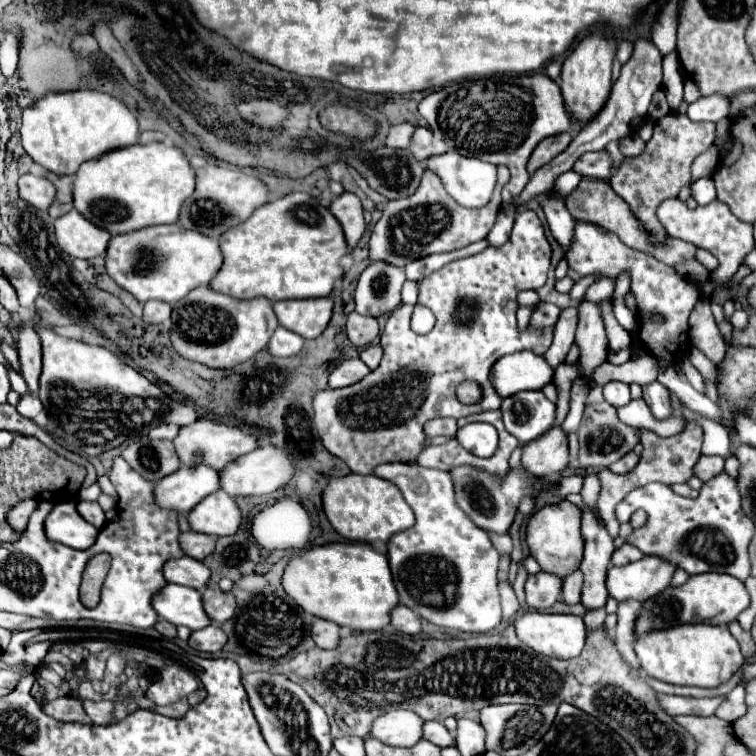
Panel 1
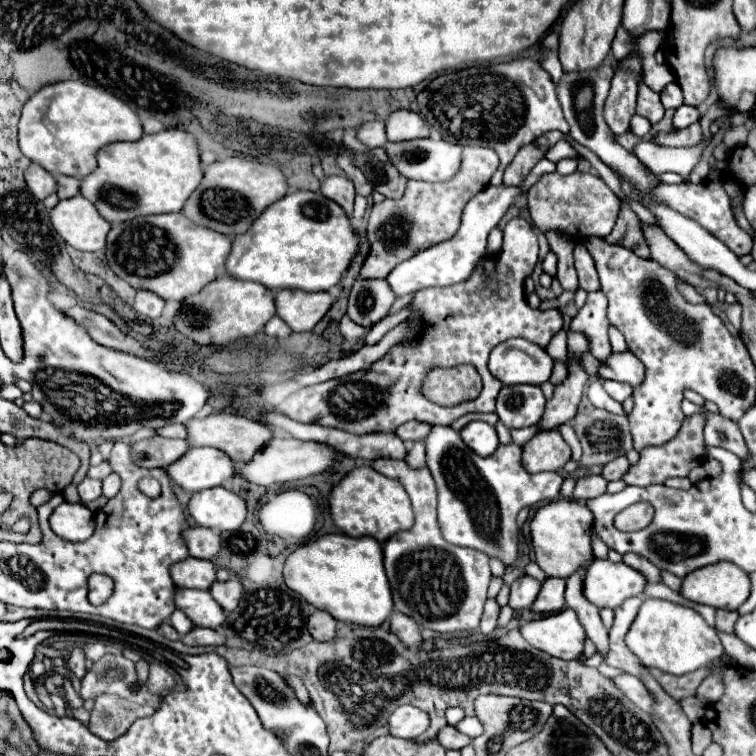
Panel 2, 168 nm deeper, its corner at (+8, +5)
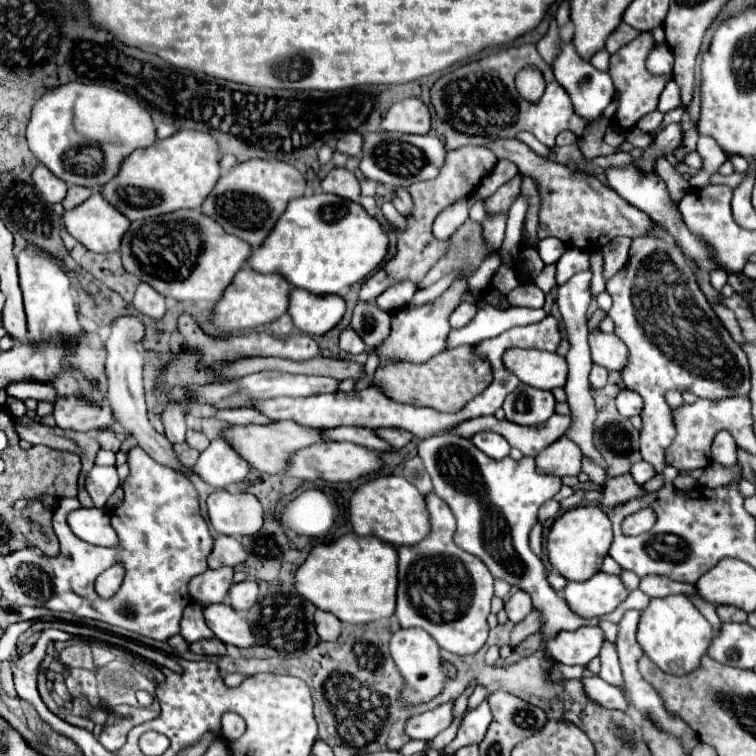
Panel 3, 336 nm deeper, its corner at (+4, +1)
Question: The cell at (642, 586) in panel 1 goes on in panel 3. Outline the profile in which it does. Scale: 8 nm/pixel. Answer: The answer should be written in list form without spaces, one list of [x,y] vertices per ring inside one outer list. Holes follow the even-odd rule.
[[[596,572],[584,582],[568,582],[564,588],[564,598],[570,608],[584,618],[614,612],[628,598],[628,594],[630,590],[624,586],[620,576],[606,572]]]

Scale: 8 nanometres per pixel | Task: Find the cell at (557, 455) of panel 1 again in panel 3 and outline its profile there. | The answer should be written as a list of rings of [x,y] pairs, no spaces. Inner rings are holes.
[[[566,436],[552,442],[548,448],[536,454],[536,472],[554,476],[576,476],[580,474],[582,450]]]

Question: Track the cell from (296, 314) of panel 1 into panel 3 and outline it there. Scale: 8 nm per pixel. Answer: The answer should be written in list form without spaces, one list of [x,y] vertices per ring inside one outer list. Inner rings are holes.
[[[292,288],[290,290],[290,304],[288,304],[288,316],[292,318],[294,326],[310,336],[326,334],[330,328],[334,328],[342,314],[346,310],[346,304],[342,296],[328,294],[312,294],[308,290]]]

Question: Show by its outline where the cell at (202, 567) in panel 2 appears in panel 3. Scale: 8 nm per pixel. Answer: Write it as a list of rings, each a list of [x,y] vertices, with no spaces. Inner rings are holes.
[[[222,566],[216,570],[206,570],[204,574],[198,574],[190,578],[188,582],[188,592],[194,602],[198,604],[214,604],[214,602],[224,602],[228,588],[232,586],[232,568]]]

